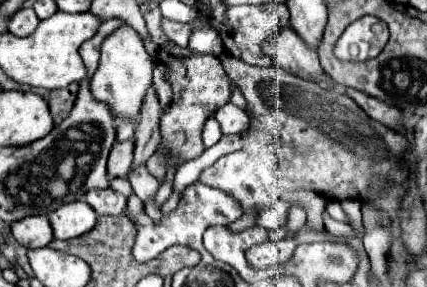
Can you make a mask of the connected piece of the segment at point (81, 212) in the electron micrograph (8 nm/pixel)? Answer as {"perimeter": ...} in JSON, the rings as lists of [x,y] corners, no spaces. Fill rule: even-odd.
{"perimeter":[[[73,201],[49,213],[49,221],[57,239],[71,239],[93,229],[93,225],[97,223],[97,215],[85,201]]]}

